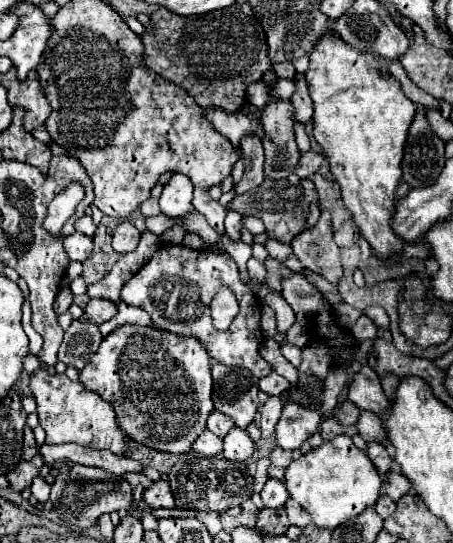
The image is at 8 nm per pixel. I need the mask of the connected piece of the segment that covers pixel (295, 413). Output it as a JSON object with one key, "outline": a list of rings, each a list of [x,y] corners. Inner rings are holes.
{"outline":[[[286,403],[280,415],[280,421],[276,423],[276,443],[282,449],[296,451],[300,445],[318,429],[320,425],[320,413],[316,409],[306,409],[296,403]]]}

